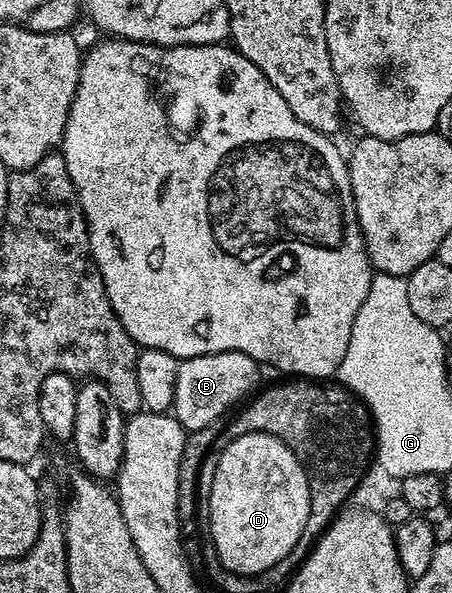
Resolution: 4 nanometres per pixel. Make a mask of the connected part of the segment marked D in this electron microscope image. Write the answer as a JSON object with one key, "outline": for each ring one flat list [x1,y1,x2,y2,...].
{"outline":[[246,432,246,436,231,438,223,443,217,460,217,471,210,484,207,537,217,550,218,560,232,574,261,574,278,560,290,556,290,548,298,544,298,536,302,536,302,528,306,528,306,520,310,516,310,500,313,494,307,484,307,474,298,456,277,436,266,432]]}

